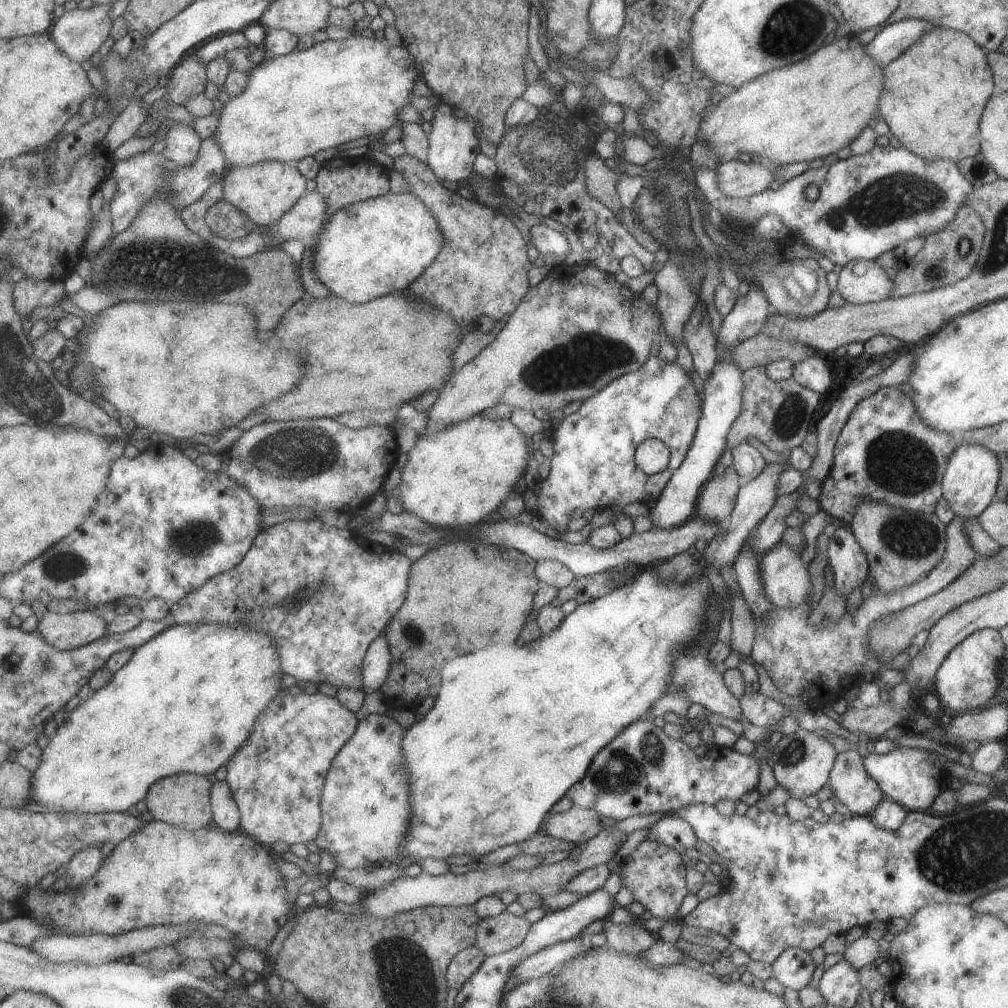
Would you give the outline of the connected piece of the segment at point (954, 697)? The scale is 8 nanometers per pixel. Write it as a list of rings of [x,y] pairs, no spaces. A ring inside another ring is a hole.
[[[981,629],[975,631],[952,650],[944,663],[938,668],[934,680],[934,691],[940,700],[943,710],[954,714],[979,710],[986,706],[989,700],[994,703],[994,696],[998,695],[998,678],[995,671],[1003,661],[1006,651],[999,630]]]

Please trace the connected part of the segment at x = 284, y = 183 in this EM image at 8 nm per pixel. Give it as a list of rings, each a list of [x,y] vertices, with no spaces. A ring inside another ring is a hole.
[[[265,161],[253,166],[230,169],[224,179],[225,200],[250,216],[256,225],[274,227],[309,194],[308,180],[297,164],[285,161]]]

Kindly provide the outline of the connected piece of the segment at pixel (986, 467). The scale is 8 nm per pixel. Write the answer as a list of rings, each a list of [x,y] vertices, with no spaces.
[[[964,443],[957,447],[947,461],[947,468],[943,475],[941,490],[943,498],[962,519],[977,519],[977,517],[994,502],[998,493],[1001,478],[1001,463],[998,455],[979,443]]]

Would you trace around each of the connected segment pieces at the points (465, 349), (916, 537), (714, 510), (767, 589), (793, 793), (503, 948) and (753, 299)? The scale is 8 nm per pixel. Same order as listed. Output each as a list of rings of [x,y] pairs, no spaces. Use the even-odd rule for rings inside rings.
[[[476,327],[469,330],[462,338],[461,346],[456,350],[453,368],[454,374],[463,370],[472,360],[475,360],[482,352],[498,339],[499,334],[492,334],[478,330]]]
[[[864,498],[848,523],[866,554],[874,585],[882,593],[926,577],[944,559],[947,550],[947,526],[934,513],[906,511]]]
[[[732,466],[726,468],[724,475],[713,474],[702,486],[696,510],[696,515],[706,516],[720,526],[726,526],[731,520],[737,493],[740,491],[739,475]]]
[[[782,540],[760,557],[759,578],[761,579],[761,592],[774,607],[796,607],[812,596],[810,576],[807,568],[804,568],[802,564],[801,553],[798,552],[798,548],[791,548]]]
[[[801,729],[795,734],[783,736],[769,758],[777,785],[788,791],[789,796],[803,800],[807,795],[816,795],[829,782],[837,756],[838,752],[828,740]]]
[[[504,912],[498,917],[482,920],[477,933],[477,946],[488,957],[508,953],[526,941],[532,928],[533,923],[526,916]]]
[[[752,284],[750,291],[744,296],[739,296],[735,301],[733,310],[724,318],[724,322],[722,322],[722,326],[717,335],[718,345],[733,347],[734,343],[743,342],[748,338],[764,332],[766,330],[767,316],[770,314],[770,311],[771,306],[767,302],[760,285]]]

